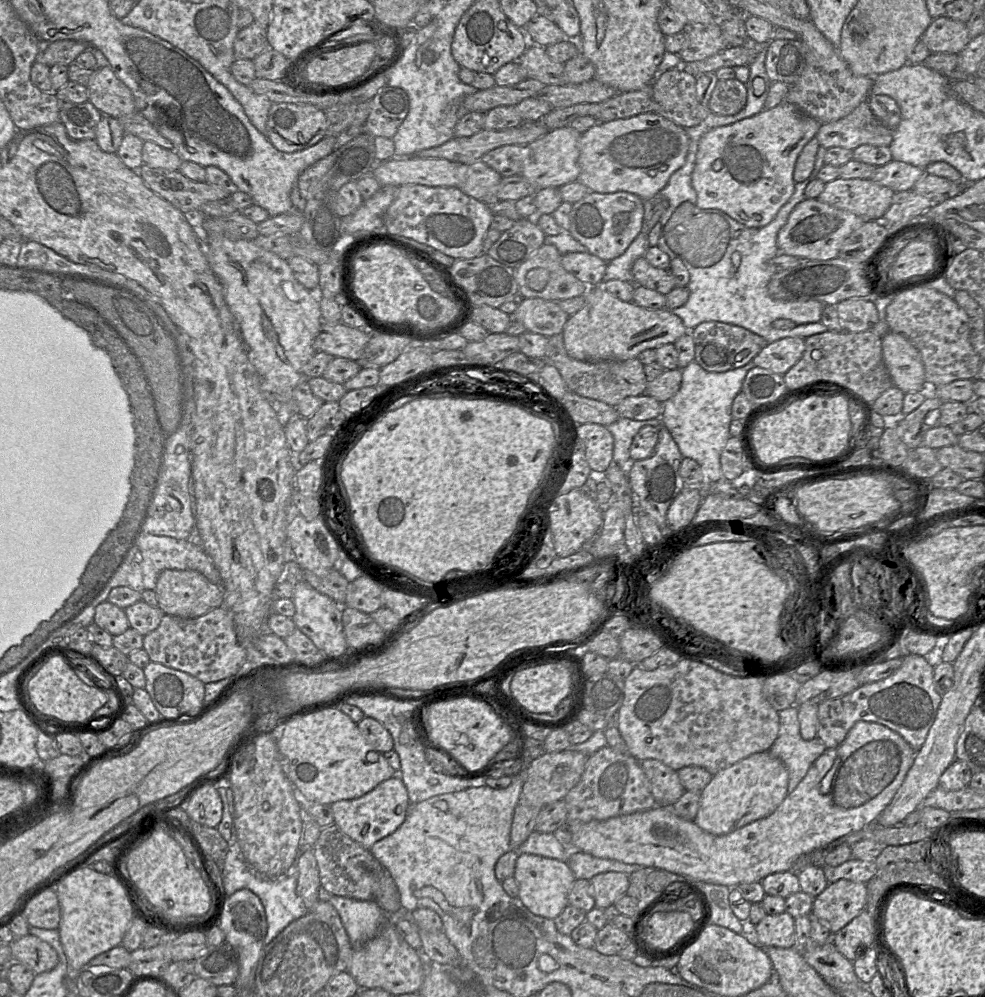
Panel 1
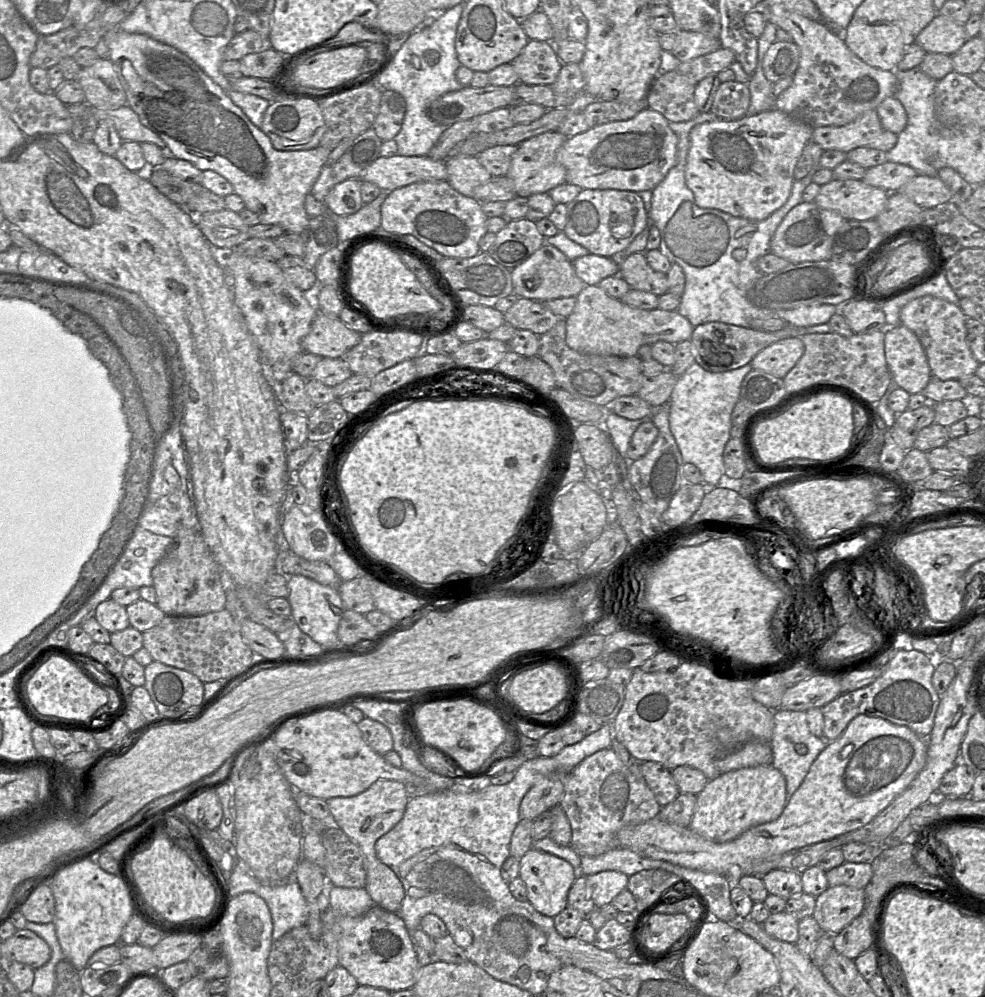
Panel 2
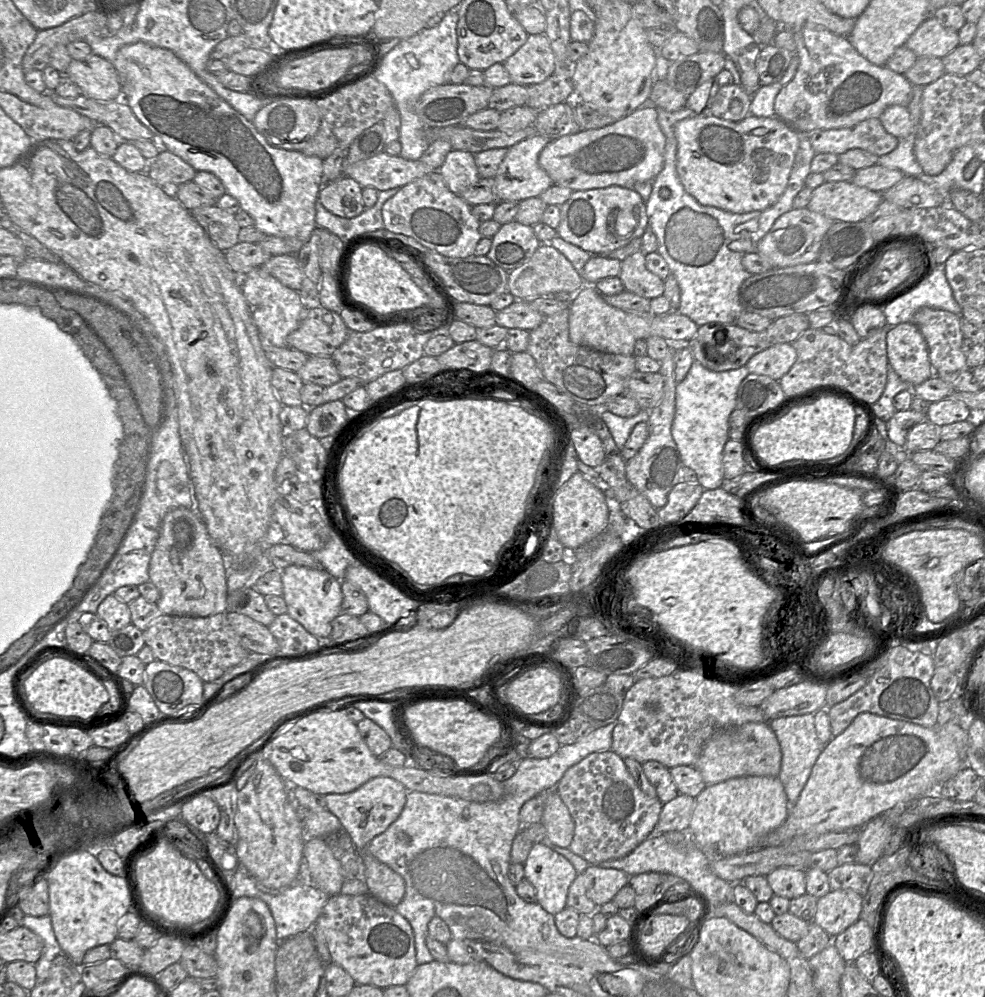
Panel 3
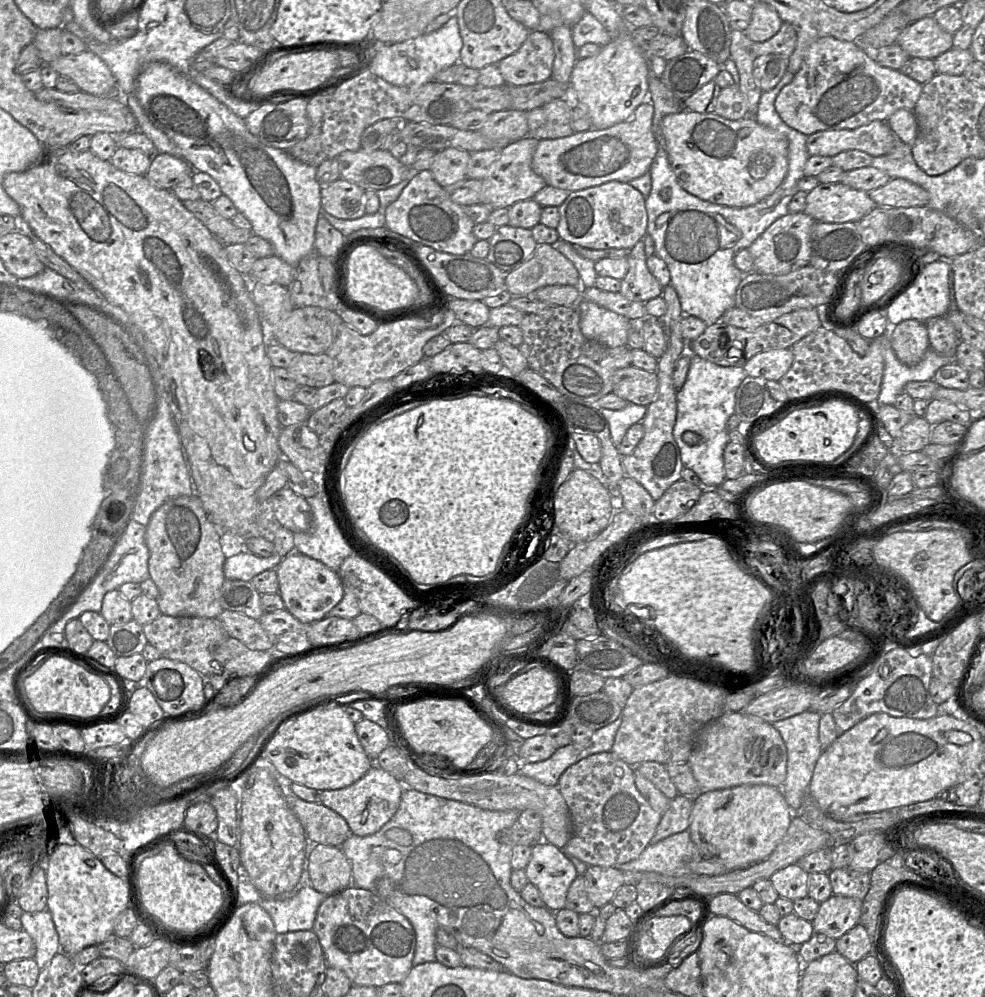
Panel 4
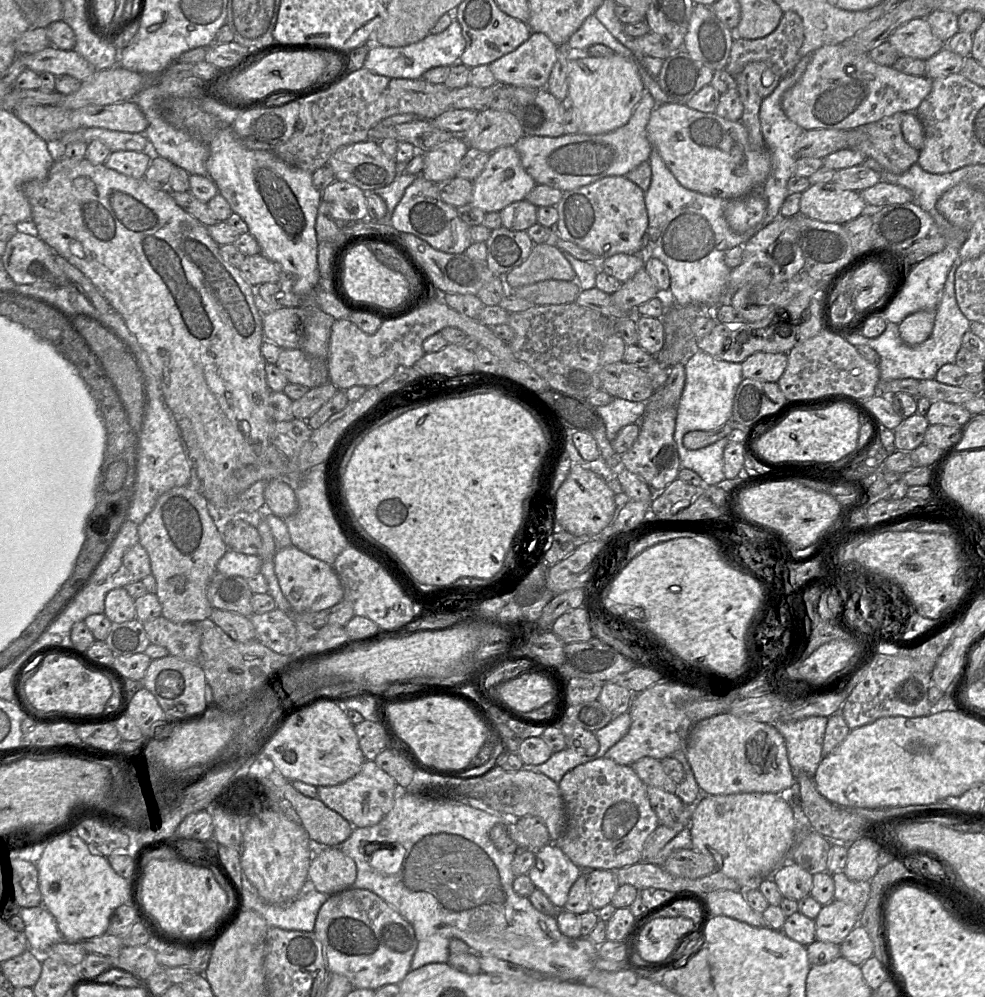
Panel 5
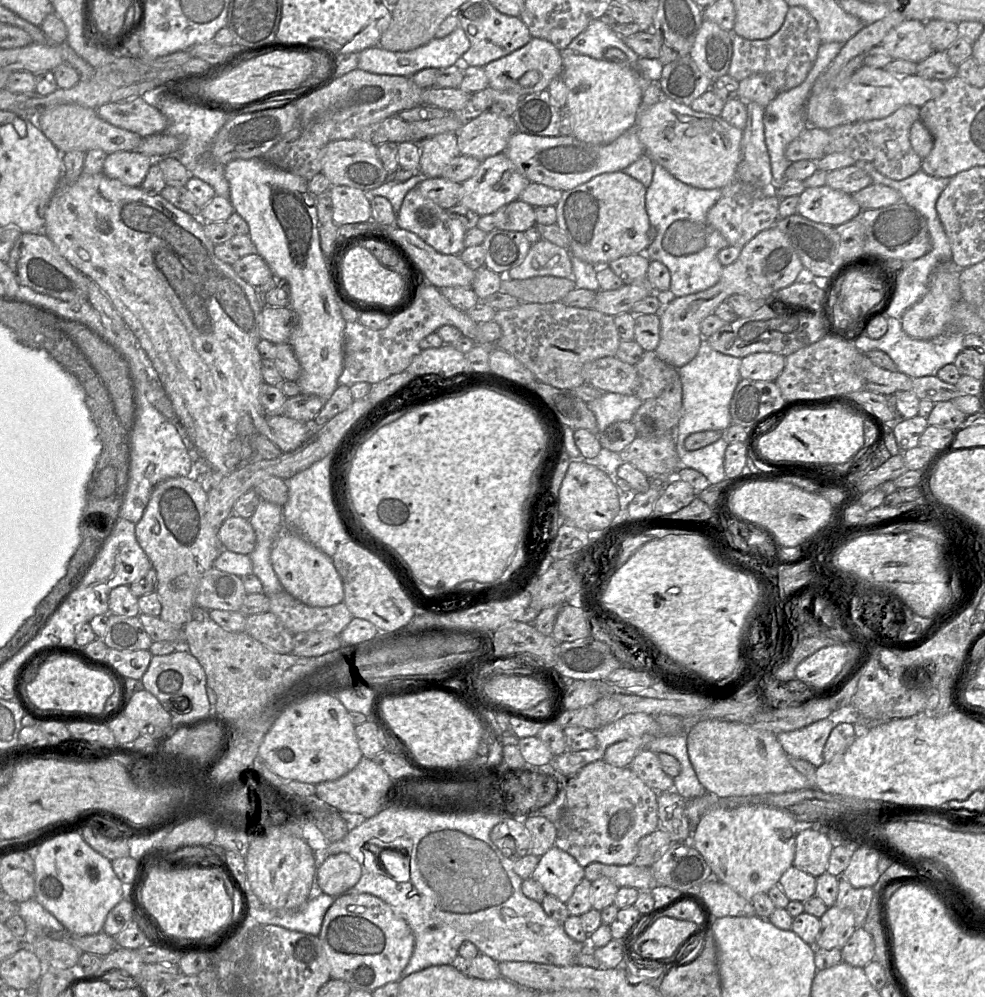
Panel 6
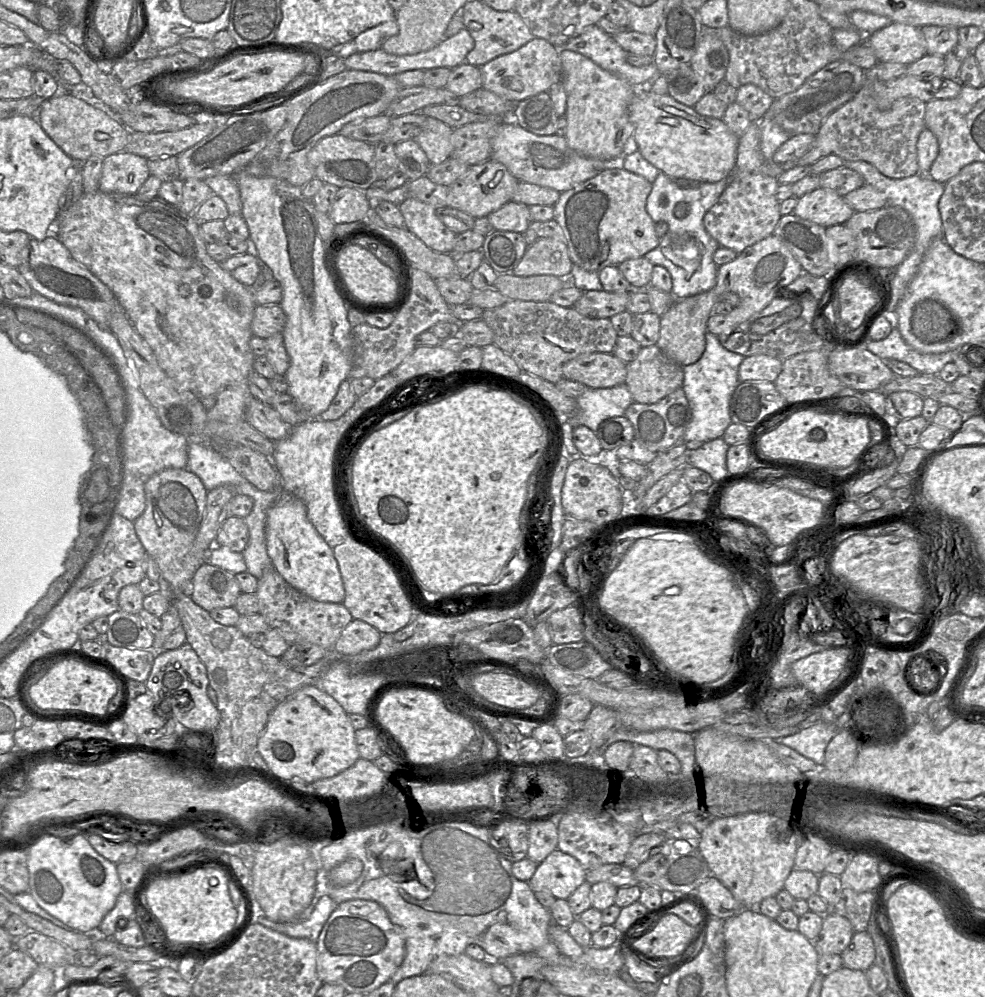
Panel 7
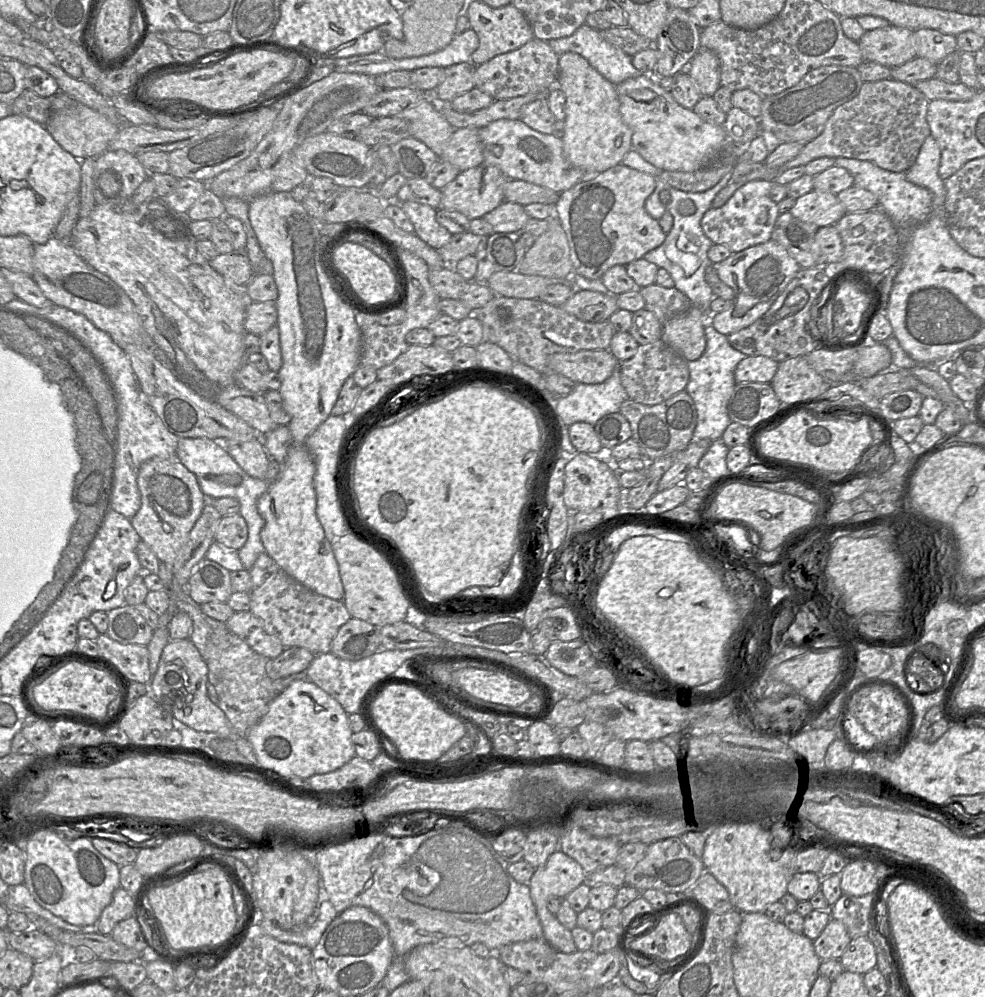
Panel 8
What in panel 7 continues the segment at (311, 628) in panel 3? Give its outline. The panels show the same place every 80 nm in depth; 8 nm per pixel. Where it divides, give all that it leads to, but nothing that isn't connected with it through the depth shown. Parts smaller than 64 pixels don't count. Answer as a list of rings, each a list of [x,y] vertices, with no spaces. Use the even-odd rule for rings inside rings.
[[[282,495],[267,510],[265,537],[267,553],[274,569],[295,589],[319,602],[343,603],[345,589],[331,548],[307,517],[303,502],[293,495]]]

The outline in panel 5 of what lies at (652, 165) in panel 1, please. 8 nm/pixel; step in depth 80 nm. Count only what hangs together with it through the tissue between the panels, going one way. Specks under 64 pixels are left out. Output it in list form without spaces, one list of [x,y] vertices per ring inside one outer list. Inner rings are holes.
[[[644,88],[644,95],[629,121],[618,129],[598,135],[564,134],[560,137],[522,136],[514,145],[526,172],[537,184],[562,192],[592,184],[608,176],[624,176],[641,163],[648,161],[652,144],[647,125],[656,102]]]

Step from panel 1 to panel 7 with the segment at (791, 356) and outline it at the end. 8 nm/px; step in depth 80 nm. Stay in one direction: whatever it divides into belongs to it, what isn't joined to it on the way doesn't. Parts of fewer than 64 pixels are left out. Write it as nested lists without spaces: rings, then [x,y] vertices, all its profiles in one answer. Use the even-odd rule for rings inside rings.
[[[767,355],[745,357],[738,369],[740,383],[748,381],[774,383],[782,371],[783,361]]]

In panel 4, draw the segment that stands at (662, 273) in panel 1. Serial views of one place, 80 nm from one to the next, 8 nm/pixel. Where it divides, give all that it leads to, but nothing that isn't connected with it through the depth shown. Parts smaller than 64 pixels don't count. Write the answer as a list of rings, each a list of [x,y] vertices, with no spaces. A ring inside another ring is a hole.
[[[639,240],[627,256],[629,269],[621,280],[620,293],[631,301],[646,303],[661,296],[663,287],[646,265],[644,240]]]

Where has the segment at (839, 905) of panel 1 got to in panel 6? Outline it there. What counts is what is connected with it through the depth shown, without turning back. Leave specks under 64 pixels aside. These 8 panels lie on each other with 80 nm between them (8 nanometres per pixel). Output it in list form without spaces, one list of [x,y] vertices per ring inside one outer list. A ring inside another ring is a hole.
[[[834,905],[820,919],[820,932],[814,946],[825,950],[842,949],[856,930],[854,915],[850,909]]]

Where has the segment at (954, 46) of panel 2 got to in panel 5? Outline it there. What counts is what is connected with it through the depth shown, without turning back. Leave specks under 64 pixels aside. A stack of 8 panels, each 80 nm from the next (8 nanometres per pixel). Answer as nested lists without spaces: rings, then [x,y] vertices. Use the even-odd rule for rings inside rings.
[[[926,17],[914,18],[901,25],[888,37],[887,41],[897,51],[899,57],[911,57],[924,61],[945,47],[945,43],[933,34]]]

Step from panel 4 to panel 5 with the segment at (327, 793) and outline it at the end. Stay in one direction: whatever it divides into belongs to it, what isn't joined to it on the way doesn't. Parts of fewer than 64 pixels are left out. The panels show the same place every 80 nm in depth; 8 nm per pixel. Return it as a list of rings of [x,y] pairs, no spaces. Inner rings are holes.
[[[366,760],[360,772],[351,779],[335,786],[317,787],[317,791],[318,799],[354,827],[369,827],[378,824],[391,811],[400,789],[396,781],[374,761]]]

